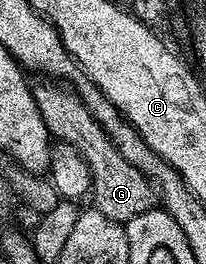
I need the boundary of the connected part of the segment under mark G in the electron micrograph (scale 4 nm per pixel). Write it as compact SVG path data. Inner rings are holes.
M57 79L41 80L45 81L32 86L39 113L43 115L45 126L57 141L71 143L89 162L89 170L93 176L91 198L93 197L92 204L96 209L112 221L124 223L135 219L135 215L143 215L143 211L154 208L158 204L159 194L153 182L143 171L139 171L139 167L123 159L105 128L85 106L80 93Z

